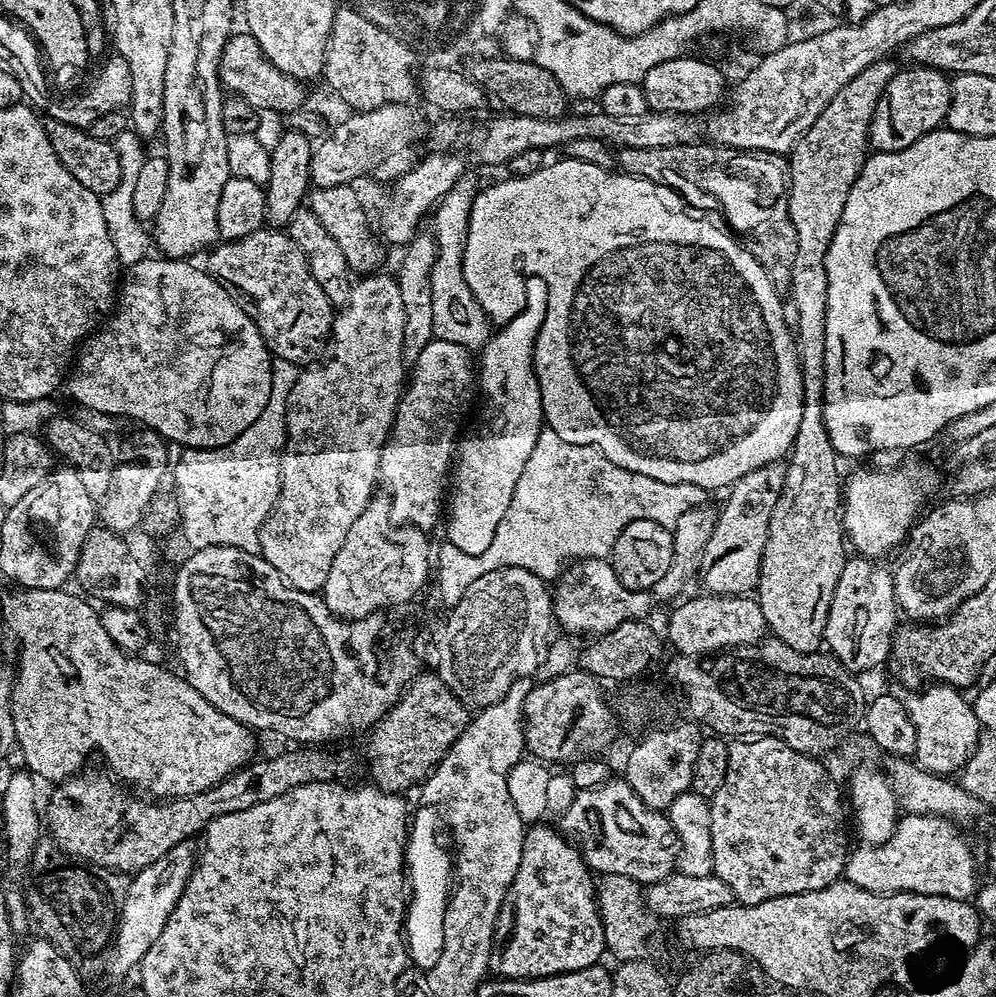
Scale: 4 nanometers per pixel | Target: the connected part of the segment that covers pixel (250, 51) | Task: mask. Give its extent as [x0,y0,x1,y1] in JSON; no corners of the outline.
[220,30,305,114]

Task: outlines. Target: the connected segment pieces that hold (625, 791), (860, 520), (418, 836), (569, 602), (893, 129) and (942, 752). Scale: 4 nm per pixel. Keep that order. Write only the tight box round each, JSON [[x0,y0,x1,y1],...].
[[571,778,682,886],[842,464,936,558],[405,808,454,972],[554,558,654,636],[868,66,952,152],[903,686,980,778]]

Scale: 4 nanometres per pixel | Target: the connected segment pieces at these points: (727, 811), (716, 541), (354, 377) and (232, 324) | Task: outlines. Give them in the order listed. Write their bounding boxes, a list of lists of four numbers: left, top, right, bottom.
[[710,736,850,904],[702,464,784,596],[258,274,406,593],[66,258,273,449]]

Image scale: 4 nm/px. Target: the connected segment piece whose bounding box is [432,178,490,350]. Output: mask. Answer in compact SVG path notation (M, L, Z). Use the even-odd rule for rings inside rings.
M466 178L450 190L435 211L436 229L436 265L432 271L432 297L434 298L435 339L454 342L469 350L483 349L490 339L490 321L482 306L474 298L470 286L464 277L464 251L468 241L468 224L471 216L464 216L464 194Z

